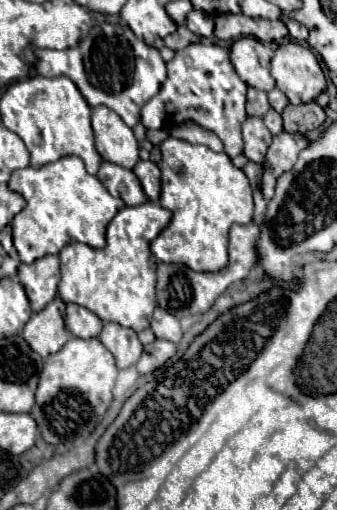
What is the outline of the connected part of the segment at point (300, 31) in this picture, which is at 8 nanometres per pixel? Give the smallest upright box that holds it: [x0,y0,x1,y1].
[286,19,308,41]

